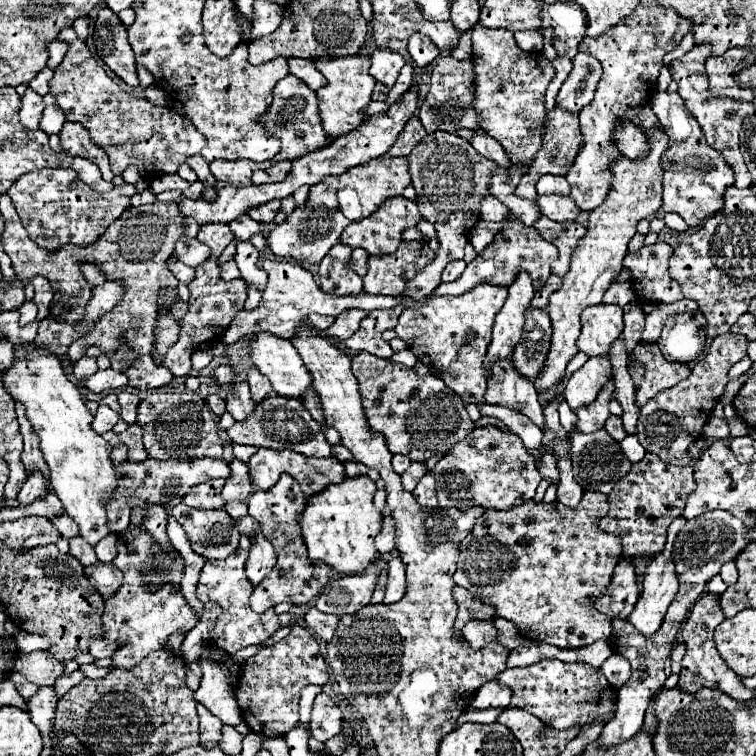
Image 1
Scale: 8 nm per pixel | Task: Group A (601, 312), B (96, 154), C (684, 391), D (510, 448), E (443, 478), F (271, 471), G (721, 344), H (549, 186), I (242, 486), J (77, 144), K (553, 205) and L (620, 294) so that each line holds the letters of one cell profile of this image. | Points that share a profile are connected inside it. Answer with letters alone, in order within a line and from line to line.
A
B J
C G
D E
F
H
I
K
L

